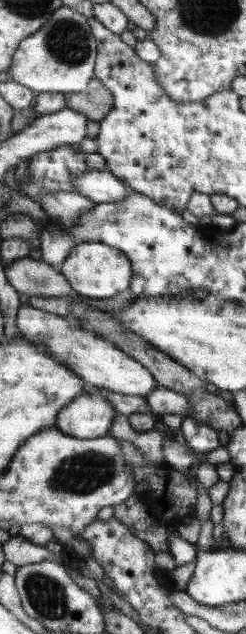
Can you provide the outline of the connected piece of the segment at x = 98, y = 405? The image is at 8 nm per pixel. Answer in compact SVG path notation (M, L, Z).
M93 389L65 405L55 426L72 437L94 439L109 434L116 414L114 404Z

